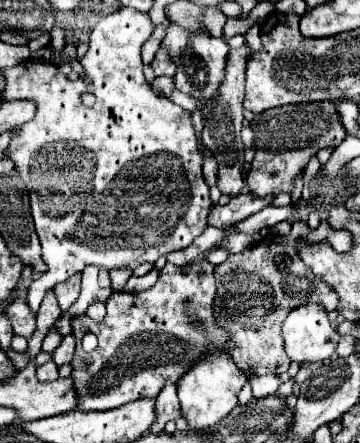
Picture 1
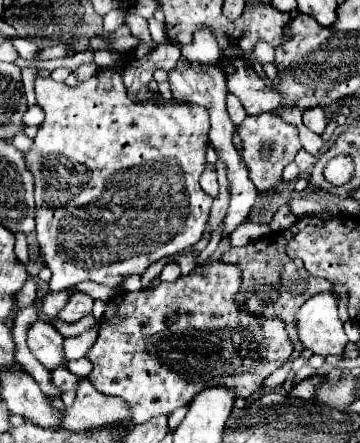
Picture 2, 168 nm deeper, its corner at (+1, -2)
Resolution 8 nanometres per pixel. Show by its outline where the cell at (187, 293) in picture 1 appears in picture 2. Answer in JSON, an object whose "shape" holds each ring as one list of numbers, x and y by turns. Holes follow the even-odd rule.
{"shape":[[216,261,216,263,206,263,202,267,196,267,190,275,182,275,178,277,174,283,168,283,168,281,162,281,158,287,154,289,142,289,142,291,136,291,136,293,122,293,118,295,120,297,114,297,110,299,108,303,108,309,106,309,106,319,100,323,100,333,98,333,98,341,94,343,94,347,90,349,90,353,86,355,92,363,94,363,94,369,92,373,88,375,88,381,102,393,106,395,118,395,122,397,130,409,132,409,132,415,134,415,134,421,136,423,146,423,148,419,156,417,156,415,170,415,174,409,178,407,186,407,200,391,204,391,206,387,218,387,218,385,224,385,228,389,234,391,236,397,240,399,250,399,256,391,260,391,264,387,264,381,276,371,282,367,284,361,288,361,288,357,292,355,294,351,294,343,292,339,288,337,286,333,286,327,284,327,284,321,280,317,264,317,264,315,254,315,250,313,244,303,240,305,236,301,236,295,240,293,240,283,242,283,242,273,236,265,230,265,230,263,222,263,222,261]]}

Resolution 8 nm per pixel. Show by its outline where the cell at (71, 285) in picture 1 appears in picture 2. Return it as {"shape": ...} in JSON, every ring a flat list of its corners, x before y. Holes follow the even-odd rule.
{"shape":[[74,293,58,317,66,323,74,323,74,321,80,321,82,317,86,317,90,313,92,313,92,299,84,293]]}

